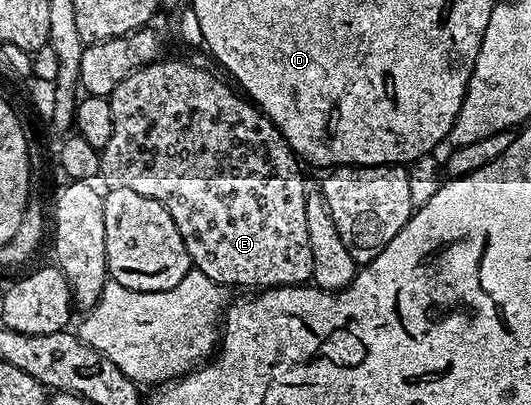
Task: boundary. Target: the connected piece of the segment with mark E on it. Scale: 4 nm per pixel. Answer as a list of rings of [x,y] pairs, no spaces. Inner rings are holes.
[[[158,59],[150,65],[144,65],[139,71],[127,75],[127,79],[123,79],[123,83],[119,83],[119,87],[115,87],[115,91],[108,97],[111,103],[111,116],[115,119],[115,131],[112,132],[107,147],[100,150],[100,176],[106,177],[112,188],[127,187],[129,191],[139,191],[139,195],[147,195],[147,199],[155,199],[163,203],[167,215],[175,219],[175,227],[179,227],[179,235],[183,235],[183,243],[187,247],[192,268],[207,275],[207,279],[211,279],[215,284],[226,287],[246,285],[249,288],[246,290],[249,291],[258,287],[272,289],[279,285],[306,284],[312,278],[313,264],[311,243],[307,239],[307,203],[305,202],[307,186],[301,175],[302,162],[297,154],[285,141],[283,134],[270,123],[268,117],[252,101],[242,96],[228,80],[220,81],[211,70],[204,69],[201,65],[192,65],[189,61],[165,60]]]

